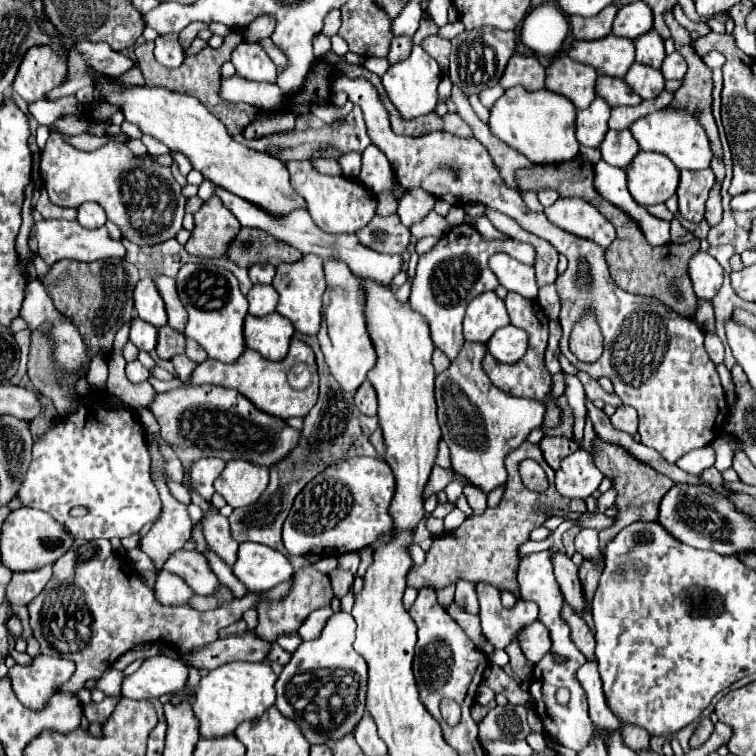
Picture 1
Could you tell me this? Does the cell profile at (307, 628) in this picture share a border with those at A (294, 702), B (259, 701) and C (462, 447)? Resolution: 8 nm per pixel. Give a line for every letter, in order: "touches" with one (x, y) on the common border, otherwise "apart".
A: touches (321, 631)
B: apart
C: apart

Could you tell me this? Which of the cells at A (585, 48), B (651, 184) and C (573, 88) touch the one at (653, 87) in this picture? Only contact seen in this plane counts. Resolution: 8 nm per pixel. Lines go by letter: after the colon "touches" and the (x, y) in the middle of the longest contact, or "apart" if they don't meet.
A: touches (628, 68)
B: apart
C: apart

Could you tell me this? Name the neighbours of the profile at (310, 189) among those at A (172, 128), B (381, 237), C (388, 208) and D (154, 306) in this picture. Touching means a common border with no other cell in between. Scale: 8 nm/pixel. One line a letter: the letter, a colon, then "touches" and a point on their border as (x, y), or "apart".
A: touches (294, 188)
B: touches (366, 224)
C: touches (377, 204)
D: apart

